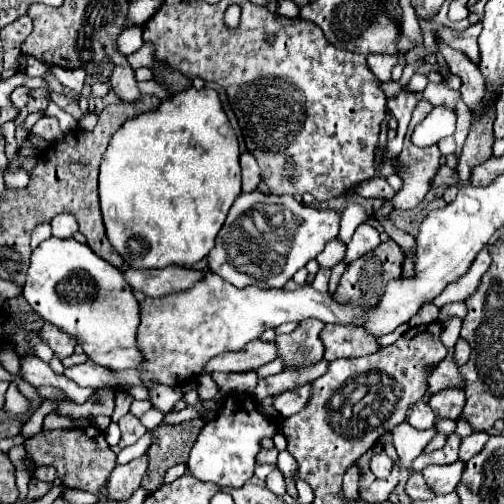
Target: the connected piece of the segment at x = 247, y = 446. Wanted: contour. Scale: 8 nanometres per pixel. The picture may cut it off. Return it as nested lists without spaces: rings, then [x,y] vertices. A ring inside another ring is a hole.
[[[232,396],[224,402],[222,414],[206,422],[206,426],[200,430],[188,458],[188,470],[194,478],[200,482],[214,482],[218,486],[244,486],[254,476],[256,466],[256,454],[260,452],[260,440],[272,438],[278,432],[276,424],[258,412],[256,402],[252,396]],[[242,406],[250,406],[248,410],[242,410]]]

